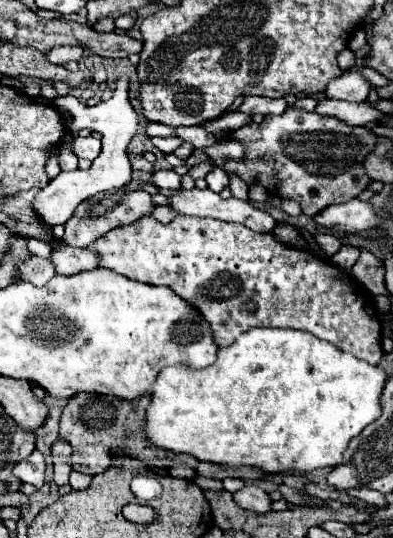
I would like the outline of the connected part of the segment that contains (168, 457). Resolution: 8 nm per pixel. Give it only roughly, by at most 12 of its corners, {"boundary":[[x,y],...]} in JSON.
{"boundary":[[78,394],[60,416],[70,466],[100,474],[112,454],[188,464],[152,446],[136,408],[150,396]]}

